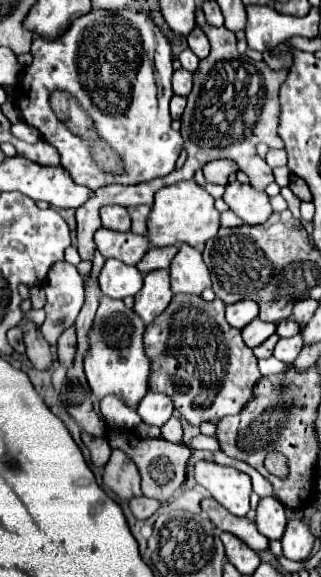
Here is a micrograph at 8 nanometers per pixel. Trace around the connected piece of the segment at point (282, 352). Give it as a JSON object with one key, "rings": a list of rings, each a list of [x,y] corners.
{"rings":[[[294,335],[294,337],[290,337],[290,339],[280,339],[280,341],[276,343],[274,357],[290,365],[290,363],[294,363],[294,361],[296,361],[298,353],[302,351],[302,347],[304,347],[302,335]]]}

